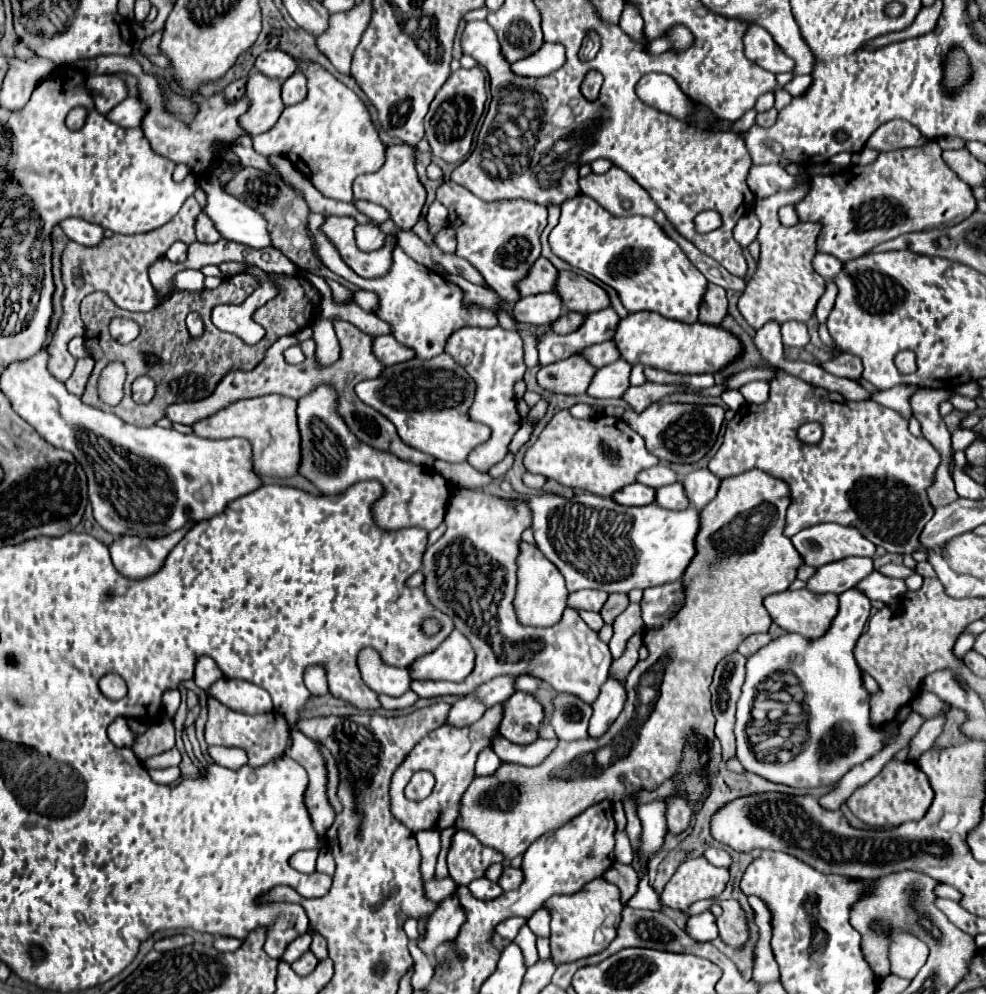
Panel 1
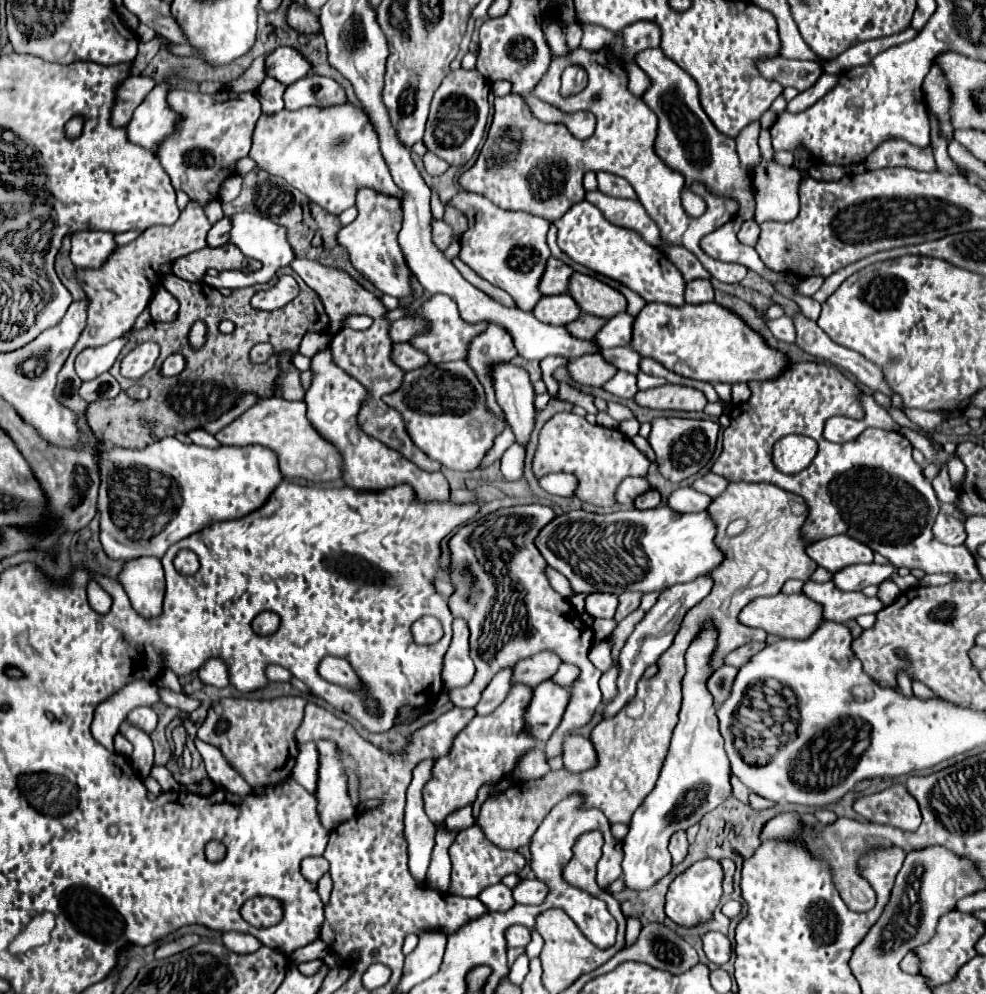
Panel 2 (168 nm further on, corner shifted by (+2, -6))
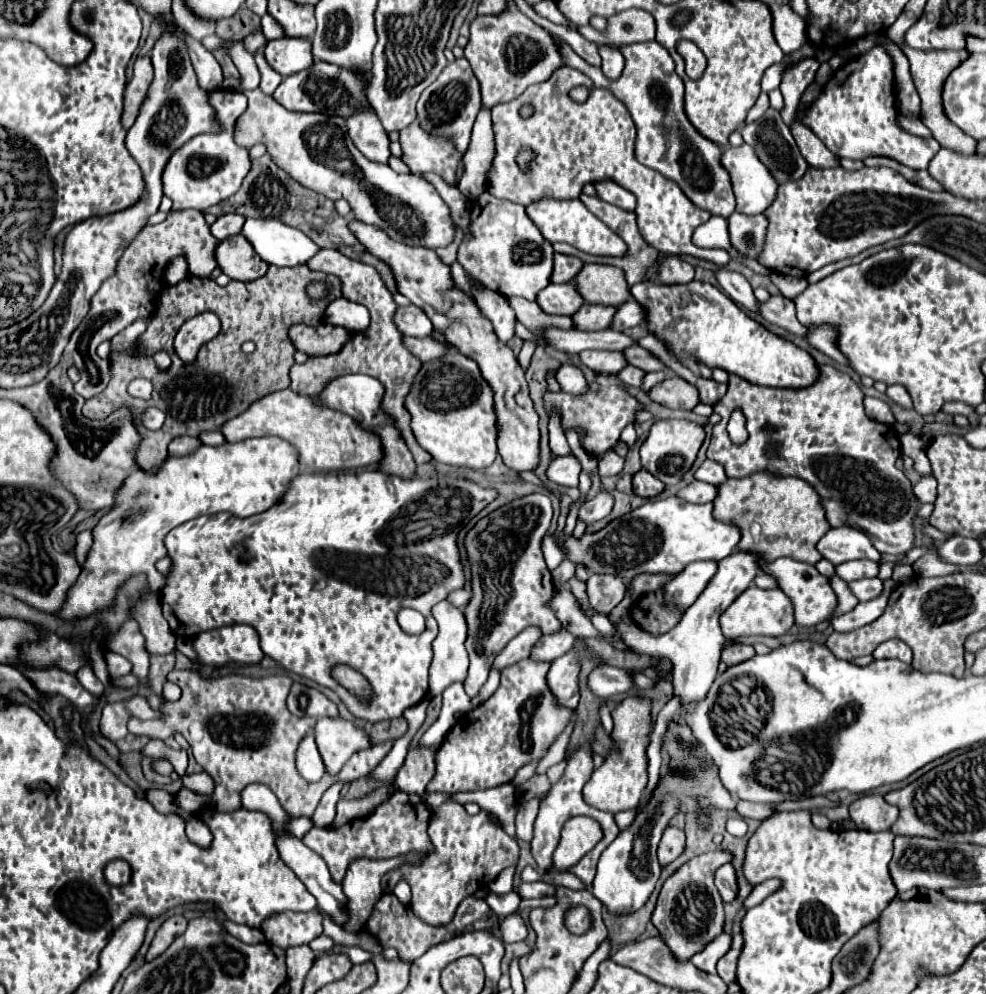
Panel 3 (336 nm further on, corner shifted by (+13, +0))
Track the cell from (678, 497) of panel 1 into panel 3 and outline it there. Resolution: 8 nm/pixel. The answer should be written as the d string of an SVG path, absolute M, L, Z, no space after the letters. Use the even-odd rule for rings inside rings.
M691 482L691 484L687 484L685 488L681 488L681 490L677 492L677 496L679 496L681 500L693 502L693 504L713 502L715 494L717 494L717 486L705 484L705 482Z

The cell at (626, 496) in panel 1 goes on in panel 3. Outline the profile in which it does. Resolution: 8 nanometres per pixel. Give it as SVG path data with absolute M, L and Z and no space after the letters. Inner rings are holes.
M641 468L633 476L633 492L643 498L653 498L663 490L663 482L657 480L653 474L649 474L645 468Z

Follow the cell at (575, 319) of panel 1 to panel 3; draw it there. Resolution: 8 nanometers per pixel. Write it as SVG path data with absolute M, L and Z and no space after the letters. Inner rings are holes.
M583 304L571 318L577 330L605 330L611 324L611 318L617 308L613 306L595 306Z

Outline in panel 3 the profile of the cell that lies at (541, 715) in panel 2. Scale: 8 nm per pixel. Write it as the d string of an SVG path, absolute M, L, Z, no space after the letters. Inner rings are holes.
M567 652L565 656L551 662L551 668L547 672L547 686L551 688L551 694L555 696L557 704L563 704L563 708L577 708L579 702L579 662L573 652Z

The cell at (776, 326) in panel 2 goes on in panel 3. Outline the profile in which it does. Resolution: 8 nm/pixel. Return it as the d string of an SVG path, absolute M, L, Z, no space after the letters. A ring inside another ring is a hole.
M721 268L717 272L717 282L733 302L741 304L743 308L747 308L753 314L759 314L759 300L755 298L749 282L741 274Z

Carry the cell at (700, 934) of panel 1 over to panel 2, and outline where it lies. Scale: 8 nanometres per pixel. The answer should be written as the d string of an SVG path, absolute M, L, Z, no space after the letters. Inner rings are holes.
M708 932L702 936L702 942L704 942L704 954L710 962L714 962L716 966L722 966L724 962L730 960L730 954L732 954L732 946L730 946L730 940L720 934L720 932Z

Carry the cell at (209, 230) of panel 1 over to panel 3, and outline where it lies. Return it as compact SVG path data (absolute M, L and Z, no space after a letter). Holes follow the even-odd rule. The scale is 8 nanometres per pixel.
M223 214L219 216L209 228L211 228L211 234L217 238L217 240L225 240L233 234L239 234L241 226L243 226L243 216L239 214Z

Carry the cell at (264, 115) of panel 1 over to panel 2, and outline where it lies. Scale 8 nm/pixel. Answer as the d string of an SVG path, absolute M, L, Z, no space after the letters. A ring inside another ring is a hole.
M266 78L258 90L256 90L256 96L262 104L262 112L264 114L274 114L274 112L280 112L284 108L284 102L282 102L282 94L284 94L286 86L274 78Z

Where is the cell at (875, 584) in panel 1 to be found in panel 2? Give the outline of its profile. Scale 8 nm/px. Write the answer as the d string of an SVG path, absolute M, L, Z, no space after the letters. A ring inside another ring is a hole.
M808 580L802 586L802 592L822 606L822 620L828 622L848 622L860 614L870 614L882 610L882 602L878 598L866 598L862 592L842 592L834 586L834 582L818 584Z

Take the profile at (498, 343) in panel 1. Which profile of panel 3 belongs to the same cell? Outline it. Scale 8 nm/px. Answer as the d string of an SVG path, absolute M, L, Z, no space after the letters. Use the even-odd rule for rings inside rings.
M477 290L475 302L487 320L491 320L495 334L501 342L509 342L515 336L515 314L507 304L507 298L493 290Z

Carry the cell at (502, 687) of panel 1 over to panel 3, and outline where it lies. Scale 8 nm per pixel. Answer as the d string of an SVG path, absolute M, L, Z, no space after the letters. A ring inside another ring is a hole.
M569 630L557 632L557 634L549 634L549 636L541 636L539 644L535 644L535 648L531 650L531 660L543 660L543 662L553 662L555 658L567 654L571 650L575 642L575 636Z

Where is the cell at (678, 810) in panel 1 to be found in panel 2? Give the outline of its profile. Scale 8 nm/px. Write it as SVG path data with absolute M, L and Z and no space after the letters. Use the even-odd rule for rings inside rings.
M678 832L670 838L670 854L672 854L672 862L680 864L686 854L688 854L688 840L686 840L686 832Z

